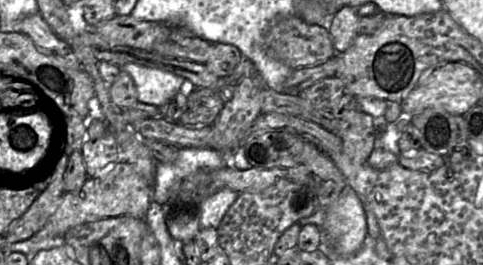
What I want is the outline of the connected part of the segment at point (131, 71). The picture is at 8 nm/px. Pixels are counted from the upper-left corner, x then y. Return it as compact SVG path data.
M126 63L121 70L132 77L138 102L157 107L163 106L174 97L186 80L172 72L136 63Z

